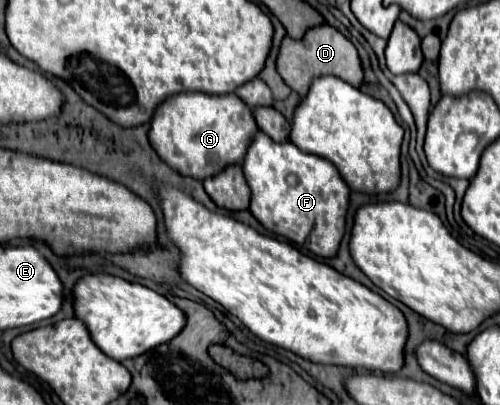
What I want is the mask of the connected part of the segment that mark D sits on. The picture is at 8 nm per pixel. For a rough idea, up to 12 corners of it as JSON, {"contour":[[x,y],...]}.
{"contour":[[327,23],[285,35],[277,71],[299,95],[311,79],[363,79],[355,45]]}

